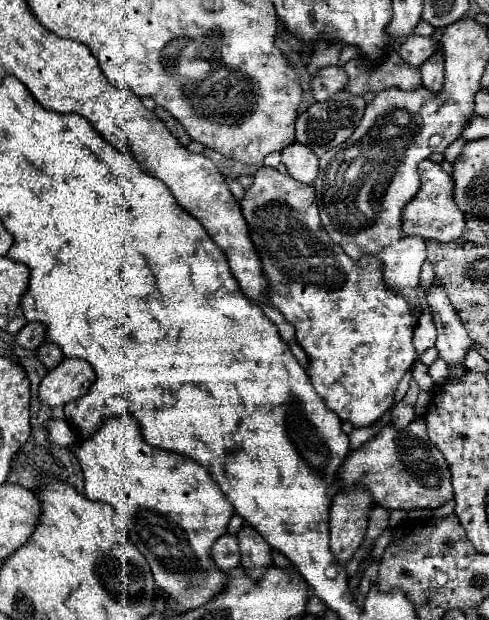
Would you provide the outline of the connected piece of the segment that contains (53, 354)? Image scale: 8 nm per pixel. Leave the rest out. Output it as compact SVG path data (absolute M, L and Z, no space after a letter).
M42 343L42 347L38 349L38 359L48 367L48 369L54 369L62 359L62 349L54 343Z

